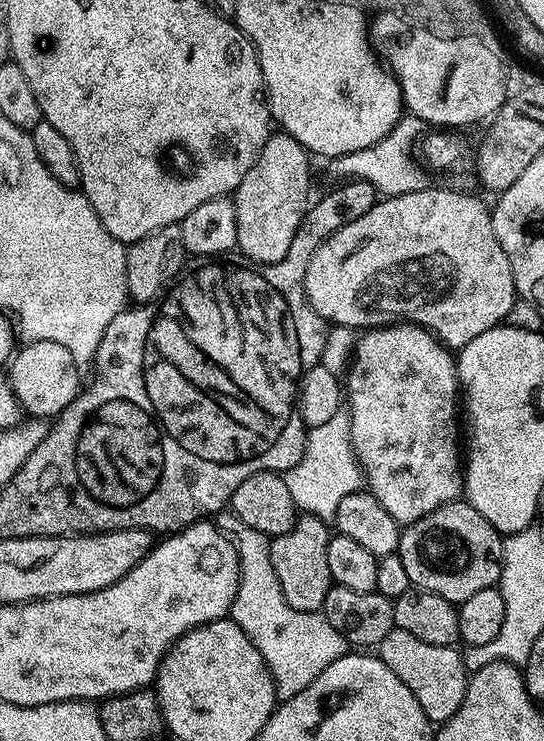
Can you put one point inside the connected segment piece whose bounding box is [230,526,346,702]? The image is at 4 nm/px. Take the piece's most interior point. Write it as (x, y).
(296, 646)

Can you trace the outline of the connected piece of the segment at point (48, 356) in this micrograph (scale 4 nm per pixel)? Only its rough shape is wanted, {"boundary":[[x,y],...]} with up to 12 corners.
{"boundary":[[56,338],[11,357],[6,372],[29,417],[55,418],[78,391]]}

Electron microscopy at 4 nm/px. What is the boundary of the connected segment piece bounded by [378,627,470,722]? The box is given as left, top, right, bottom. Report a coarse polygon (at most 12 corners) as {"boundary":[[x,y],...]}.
{"boundary":[[395,627],[378,655],[430,722],[462,706],[461,649]]}

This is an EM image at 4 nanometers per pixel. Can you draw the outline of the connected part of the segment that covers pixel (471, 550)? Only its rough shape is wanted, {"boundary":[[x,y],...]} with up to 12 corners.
{"boundary":[[467,502],[407,525],[413,586],[457,606],[497,587],[501,533]]}

